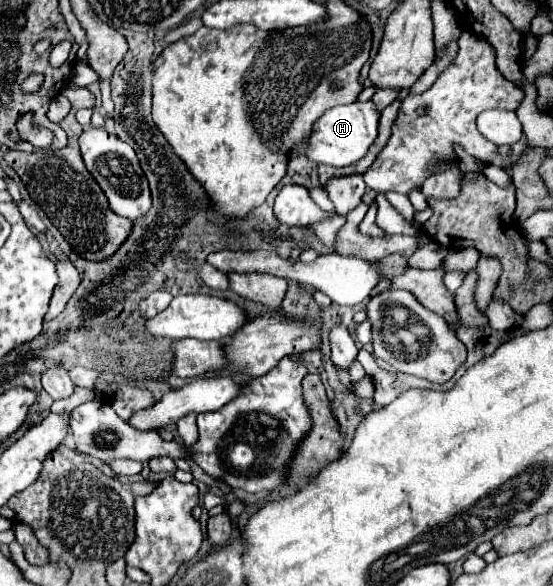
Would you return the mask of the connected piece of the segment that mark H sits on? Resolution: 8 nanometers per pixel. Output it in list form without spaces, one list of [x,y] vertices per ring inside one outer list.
[[[353,102],[345,106],[335,106],[327,110],[313,124],[305,154],[315,164],[327,164],[335,168],[355,164],[367,154],[369,146],[377,138],[377,124],[379,124],[379,114],[375,112],[375,106],[371,102]]]

